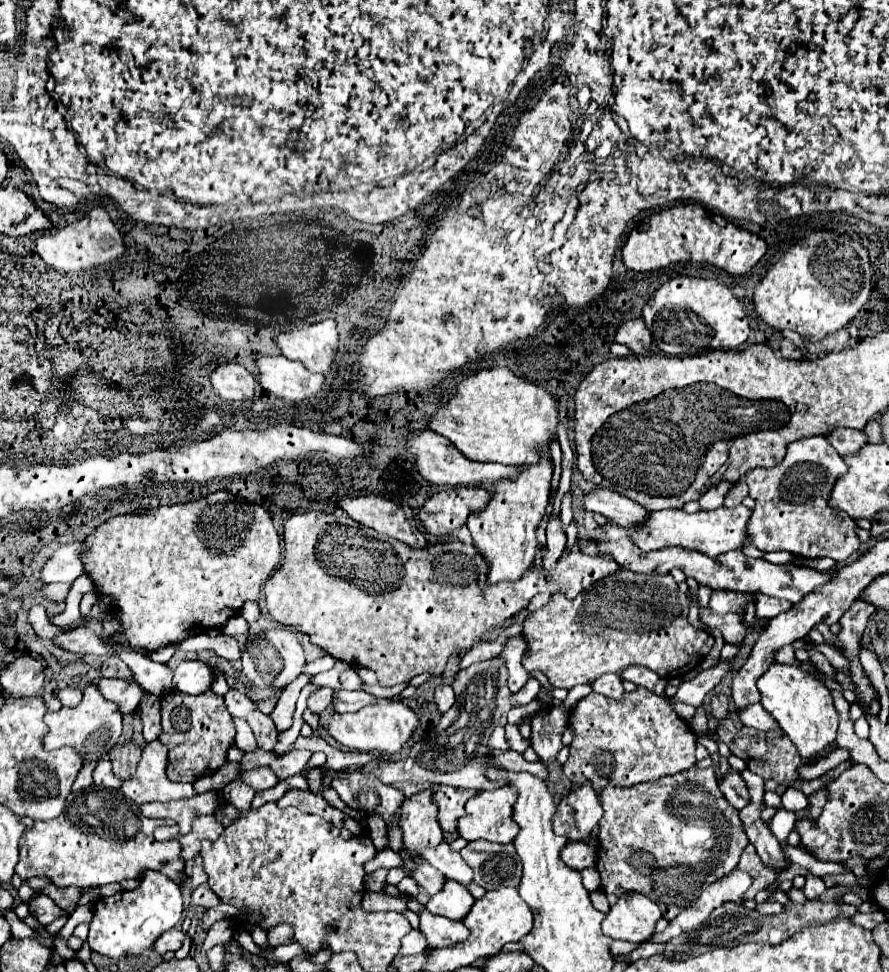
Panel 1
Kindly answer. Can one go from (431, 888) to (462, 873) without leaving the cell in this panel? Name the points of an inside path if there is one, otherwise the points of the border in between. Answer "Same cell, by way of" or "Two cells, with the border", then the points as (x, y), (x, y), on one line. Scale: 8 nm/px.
Two cells, with the border (420, 860), (427, 861), (429, 864), (431, 864), (431, 866), (434, 866), (439, 872), (442, 872), (448, 879)

